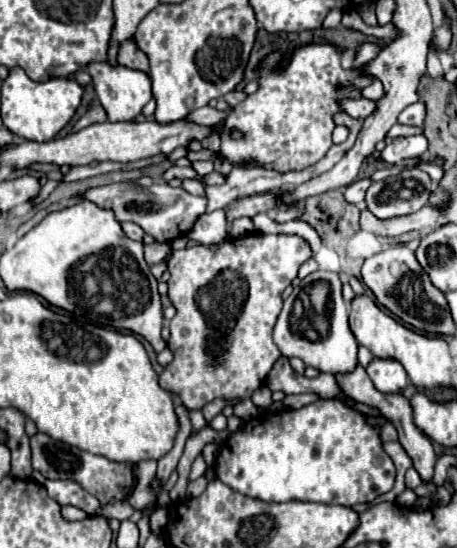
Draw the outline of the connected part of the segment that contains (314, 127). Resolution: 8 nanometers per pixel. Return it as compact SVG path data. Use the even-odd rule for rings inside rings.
M330 43L296 49L284 71L276 71L278 59L280 55L272 53L262 63L258 71L260 89L236 105L226 119L220 157L226 157L232 165L260 165L278 171L314 165L332 147L332 113L340 111L336 99L360 97L358 89L372 81L370 77L358 77L358 71L344 71L340 65L340 51ZM336 85L342 89L336 91ZM230 129L238 129L244 135L240 139L232 139Z

